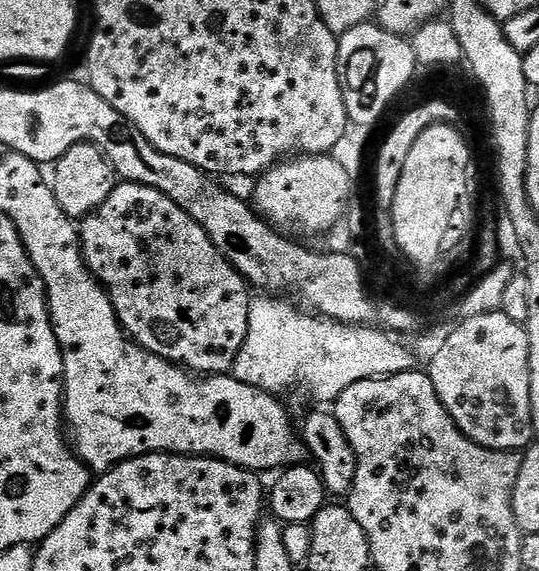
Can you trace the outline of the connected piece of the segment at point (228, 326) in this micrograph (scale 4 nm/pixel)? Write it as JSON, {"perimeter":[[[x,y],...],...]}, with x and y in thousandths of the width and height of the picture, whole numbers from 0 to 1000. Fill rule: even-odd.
{"perimeter":[[[219,317],[206,343],[148,391],[147,408],[158,461],[202,513],[217,562],[245,597],[365,658],[417,658],[430,650],[451,595],[458,595],[466,508],[403,440],[386,406],[325,350],[278,326]]]}

